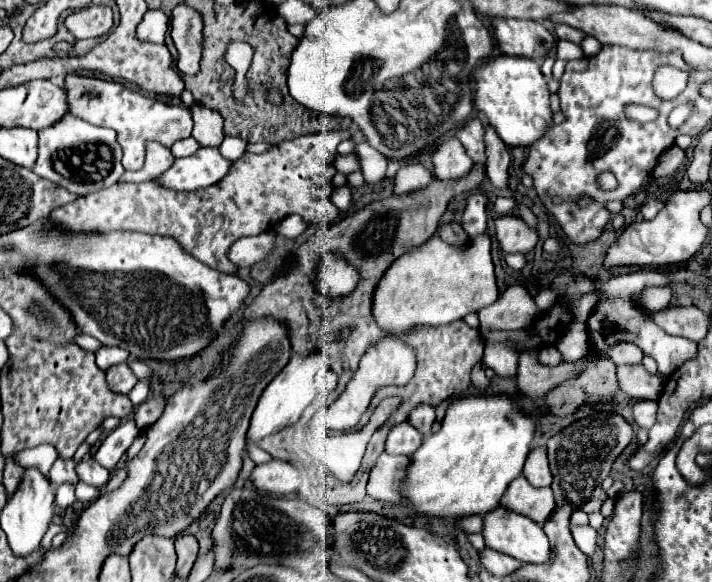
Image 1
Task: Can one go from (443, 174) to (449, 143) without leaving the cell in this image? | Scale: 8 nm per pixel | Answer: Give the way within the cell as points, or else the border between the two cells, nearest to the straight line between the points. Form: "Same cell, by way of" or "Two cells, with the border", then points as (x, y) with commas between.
Same cell, by way of (444, 159)

